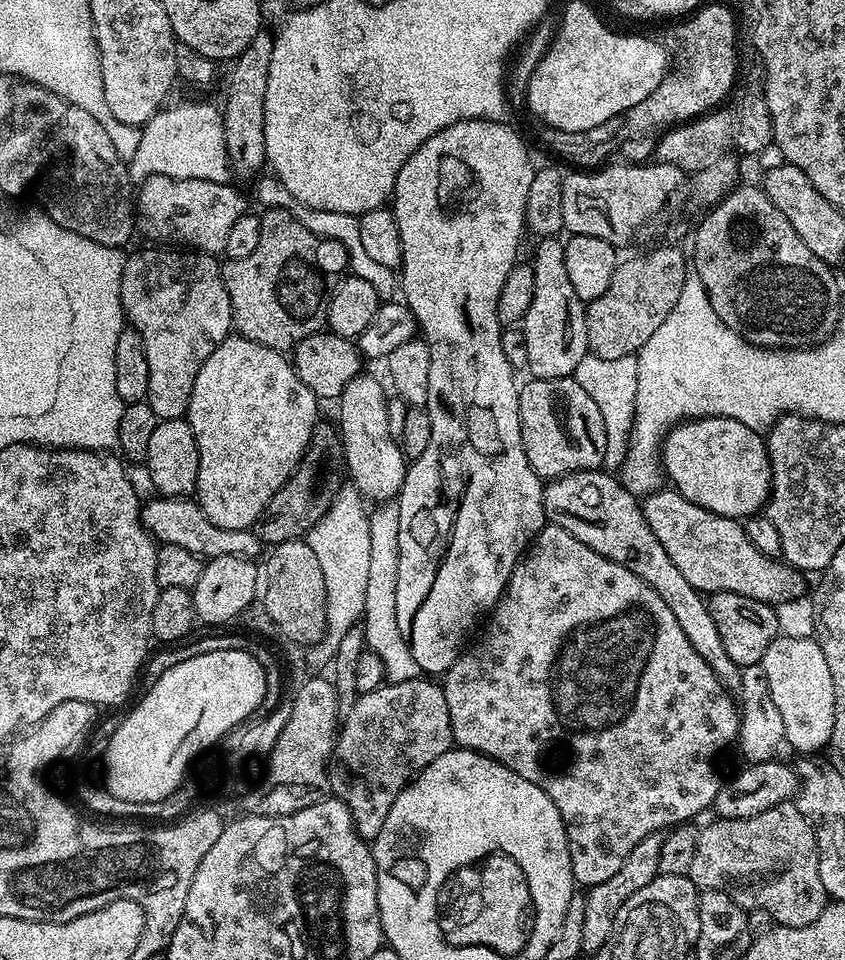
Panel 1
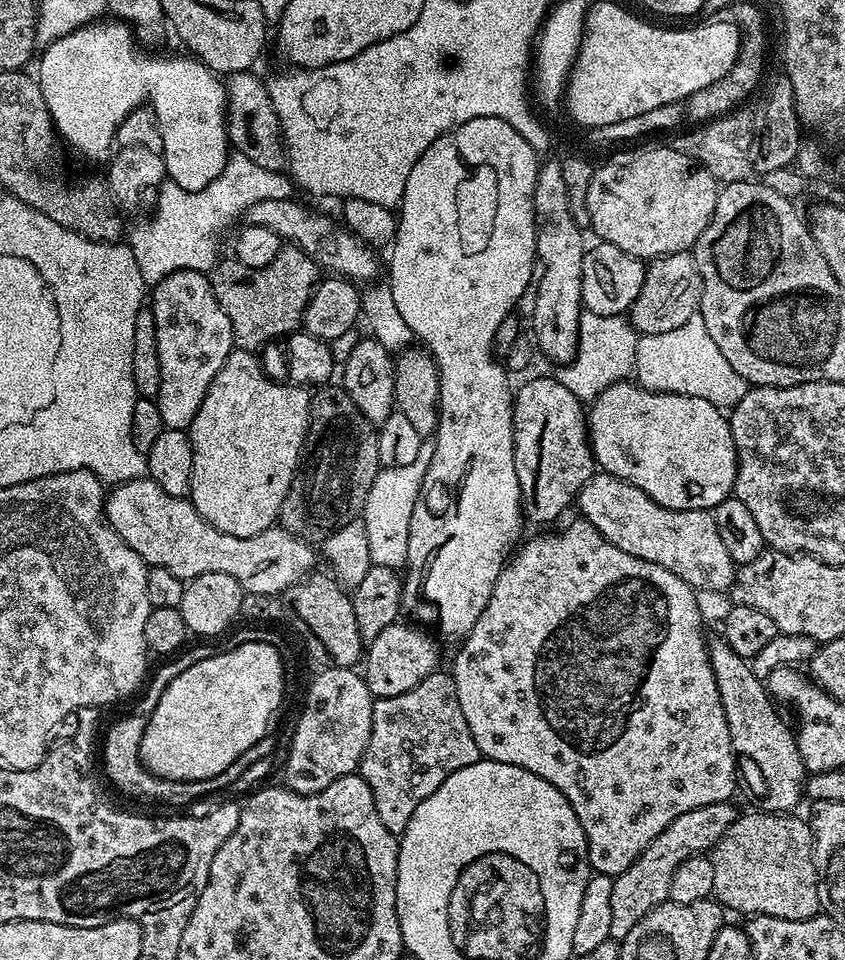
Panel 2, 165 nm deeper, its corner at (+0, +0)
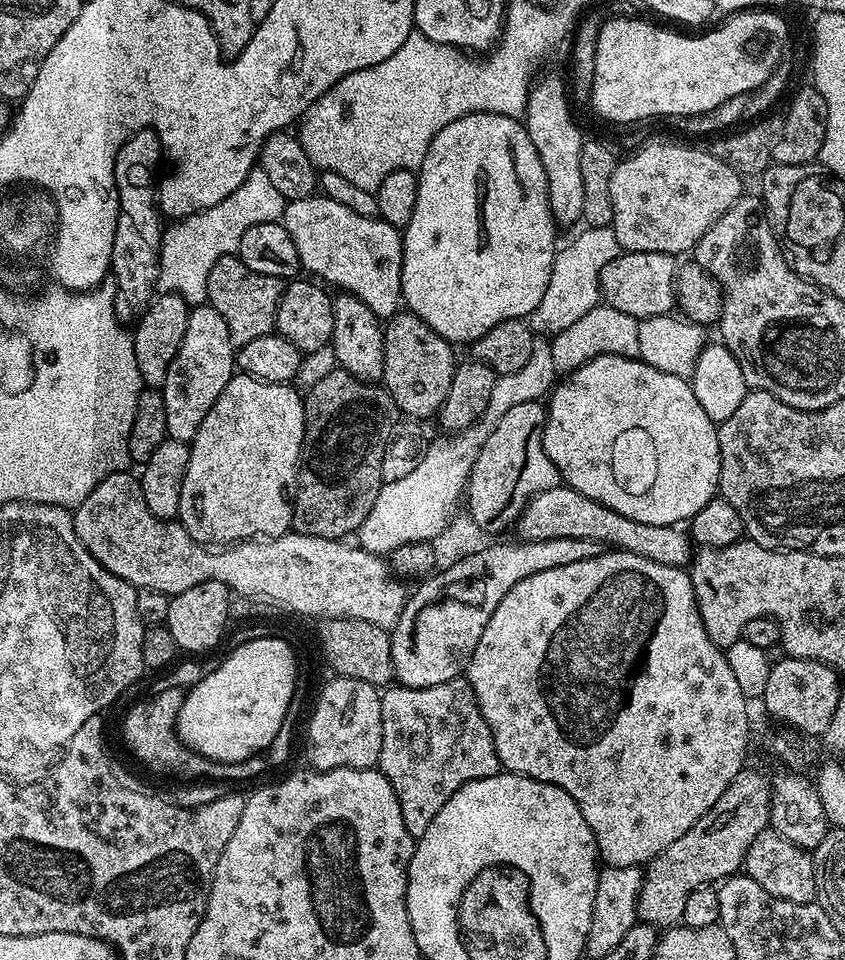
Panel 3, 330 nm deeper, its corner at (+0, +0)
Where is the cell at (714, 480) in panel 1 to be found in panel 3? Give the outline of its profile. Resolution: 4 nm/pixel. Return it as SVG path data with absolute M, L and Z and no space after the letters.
M614 354L594 357L552 388L546 400L546 411L544 449L567 487L577 488L586 498L634 522L680 526L691 521L692 516L718 494L718 424L702 410L698 398L694 398L691 383L683 376L666 374L642 358Z

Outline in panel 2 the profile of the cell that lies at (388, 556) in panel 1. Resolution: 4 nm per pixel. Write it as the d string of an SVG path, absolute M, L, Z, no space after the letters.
M421 443L418 458L406 466L381 468L374 478L374 486L370 486L370 494L366 494L362 519L366 526L366 539L370 542L370 558L373 565L400 570L408 563L408 543L410 542L410 514L414 514L414 502L418 502L418 494L422 482L426 478L428 463L432 457L433 445Z

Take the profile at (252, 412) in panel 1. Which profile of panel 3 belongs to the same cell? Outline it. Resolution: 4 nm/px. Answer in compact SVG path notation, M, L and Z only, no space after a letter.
M234 374L226 382L226 390L218 394L218 402L210 406L210 414L202 418L198 434L194 434L190 445L190 462L186 466L186 478L182 478L182 498L180 499L179 523L199 544L209 546L231 546L245 540L283 536L292 528L292 501L296 498L296 476L300 472L300 462L304 450L304 396L292 384L262 382L253 376Z

